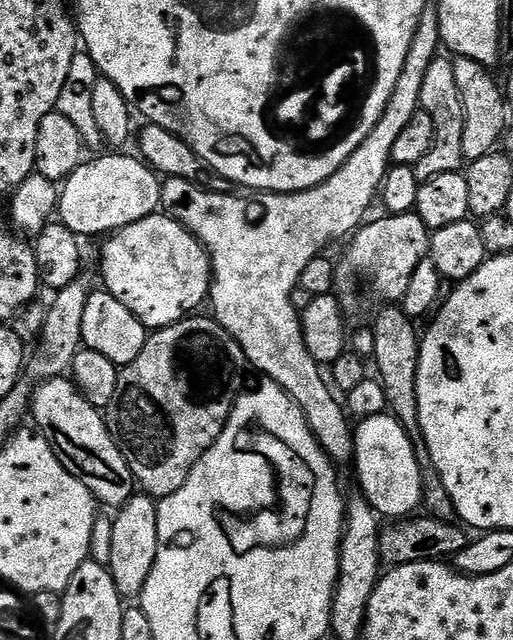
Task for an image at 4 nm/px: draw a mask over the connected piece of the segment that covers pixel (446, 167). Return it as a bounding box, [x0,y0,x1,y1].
[412,55,466,182]

